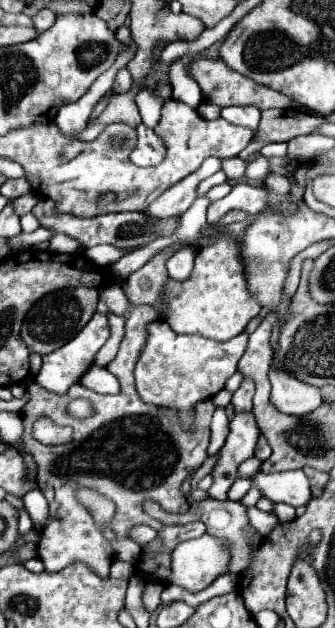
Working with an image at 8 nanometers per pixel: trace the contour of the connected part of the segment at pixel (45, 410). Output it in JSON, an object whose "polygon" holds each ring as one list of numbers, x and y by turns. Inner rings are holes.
{"polygon":[[117,284,103,288,99,296,107,304,109,312,125,318,125,338,121,342,119,354,115,356,113,362,107,364,107,370,119,378,121,392,117,396,103,396,103,394,93,394,91,390,83,390,81,384,73,384,65,396,59,396,51,394,43,386,37,386,37,382,31,382,27,386,29,400,21,408,21,418,23,418,21,446,27,454,33,456,37,464,37,486,45,494,51,514,49,524,41,532,37,552,49,572,59,572,73,562,83,562,99,578,109,576,113,550,109,550,109,542,105,542,101,528,93,522,93,516,87,512,87,508,79,506,77,502,79,488,91,488,115,502,117,512,107,528,117,532,117,536,127,536,129,528,135,524,147,524,157,530,163,548,155,556,141,552,141,562,135,564,135,572,145,582,161,582,161,580,167,582,171,574,169,562,173,548,183,540,203,536,205,524,193,522,187,524,185,528,165,528,165,524,149,518,143,512,143,502,147,498,153,498,163,506,163,510,171,512,189,510,189,502,185,494,181,494,181,484,207,460,207,446,211,436,209,424,217,406,211,400,197,403,195,428,185,430,177,420,177,416,173,414,173,410,145,404,135,390,133,368,147,342,147,326,149,322,157,320,159,314,155,306,129,304,125,292],[79,396,87,396,95,406,95,414,87,420,75,420,65,414,67,402],[39,416,49,416,59,426,71,426,73,428,71,442,57,446,45,446,37,442,31,436,31,426]]}

